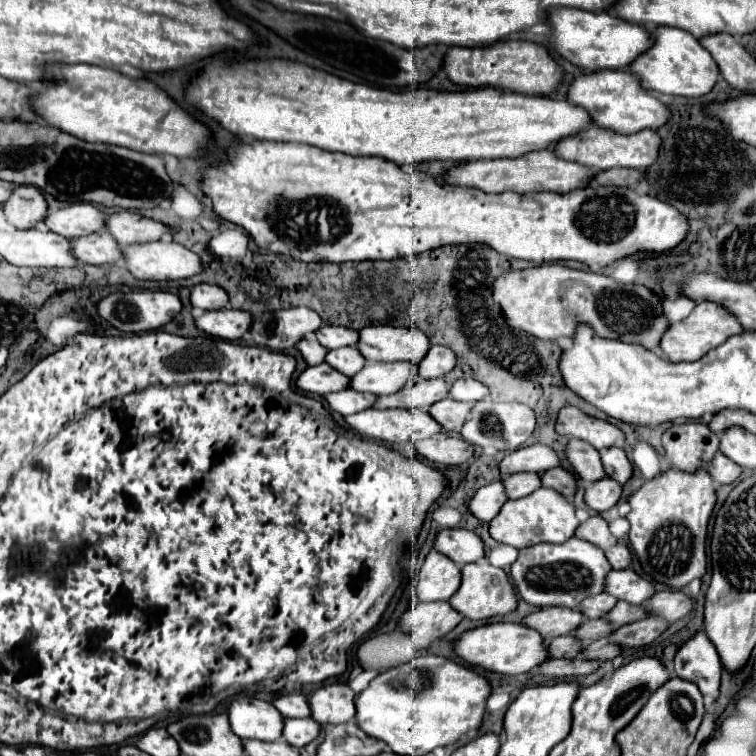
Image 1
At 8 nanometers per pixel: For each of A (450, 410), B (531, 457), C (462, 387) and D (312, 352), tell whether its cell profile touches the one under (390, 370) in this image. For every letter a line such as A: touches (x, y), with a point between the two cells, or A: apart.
A: apart
B: apart
C: apart
D: apart

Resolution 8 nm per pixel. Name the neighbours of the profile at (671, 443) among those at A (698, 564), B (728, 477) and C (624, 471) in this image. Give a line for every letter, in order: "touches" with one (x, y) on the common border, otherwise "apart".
A: touches (688, 472)
B: touches (713, 459)
C: apart

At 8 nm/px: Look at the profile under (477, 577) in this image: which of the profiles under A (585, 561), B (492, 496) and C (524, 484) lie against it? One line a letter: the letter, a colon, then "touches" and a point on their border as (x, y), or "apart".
A: touches (514, 585)
B: apart
C: apart

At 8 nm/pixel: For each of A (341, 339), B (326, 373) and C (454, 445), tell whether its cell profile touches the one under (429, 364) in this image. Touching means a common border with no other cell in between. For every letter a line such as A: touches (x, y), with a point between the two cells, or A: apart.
A: apart
B: apart
C: apart

